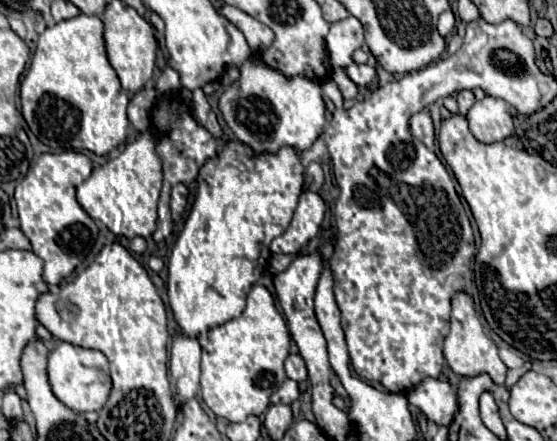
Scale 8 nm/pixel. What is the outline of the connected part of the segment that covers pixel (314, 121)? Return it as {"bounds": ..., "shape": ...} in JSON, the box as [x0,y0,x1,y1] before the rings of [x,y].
{"bounds":[220,58,326,154],"shape":[[[252,58],[240,68],[240,80],[220,96],[220,110],[236,138],[248,144],[256,154],[276,154],[282,146],[292,146],[302,154],[316,142],[326,122],[326,106],[318,82],[300,76],[286,80],[278,70]]]}

